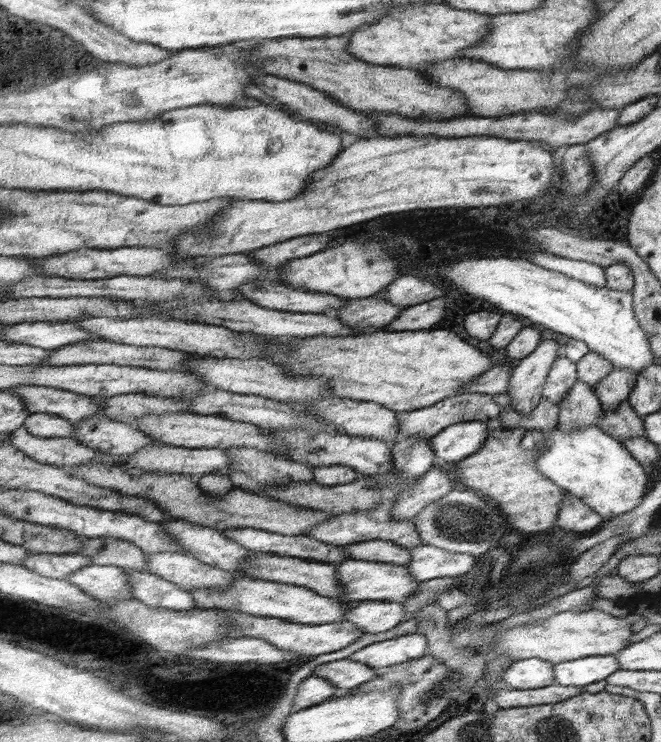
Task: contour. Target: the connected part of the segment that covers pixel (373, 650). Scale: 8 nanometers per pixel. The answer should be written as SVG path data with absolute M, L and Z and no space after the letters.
M418 633L401 635L396 638L375 642L348 656L374 670L384 670L396 664L422 658L428 651L426 637Z

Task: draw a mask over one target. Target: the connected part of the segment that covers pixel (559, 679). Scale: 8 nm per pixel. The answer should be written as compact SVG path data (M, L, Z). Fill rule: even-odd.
M589 656L554 665L554 682L562 686L584 687L609 679L614 672L621 671L617 656Z

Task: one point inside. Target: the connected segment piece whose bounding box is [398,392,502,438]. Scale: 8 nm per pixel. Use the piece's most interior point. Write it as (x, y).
(468, 407)

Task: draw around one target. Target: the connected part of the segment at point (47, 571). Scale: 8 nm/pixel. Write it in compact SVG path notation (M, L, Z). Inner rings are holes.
M31 553L22 566L44 576L56 580L64 580L66 576L74 574L76 570L82 570L90 566L92 561L86 556L78 554L40 554Z

